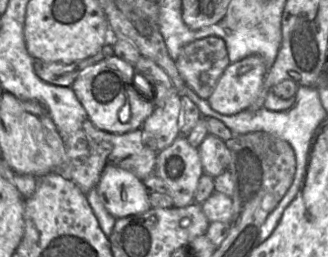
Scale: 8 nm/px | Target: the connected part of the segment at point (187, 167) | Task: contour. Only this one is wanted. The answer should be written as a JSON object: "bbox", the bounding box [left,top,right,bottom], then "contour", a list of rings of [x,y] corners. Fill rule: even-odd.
{"bbox":[154,136,203,207],"contour":[[[178,136],[171,145],[158,152],[154,174],[166,184],[173,200],[173,207],[185,207],[195,202],[198,182],[203,175],[198,148],[190,145],[186,136]]]}

